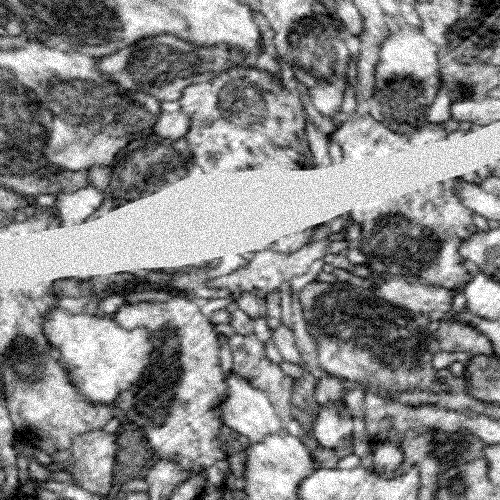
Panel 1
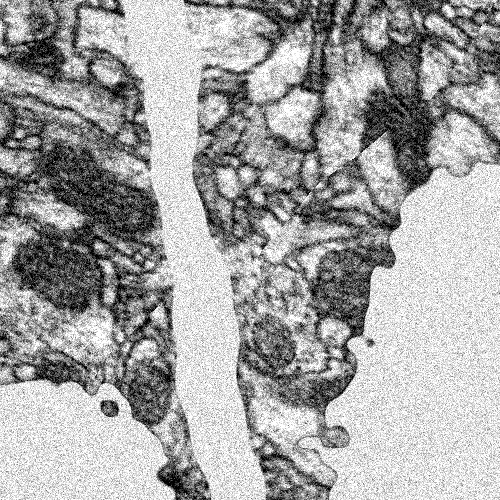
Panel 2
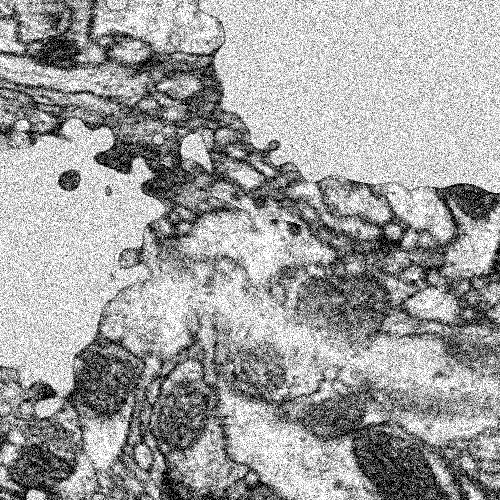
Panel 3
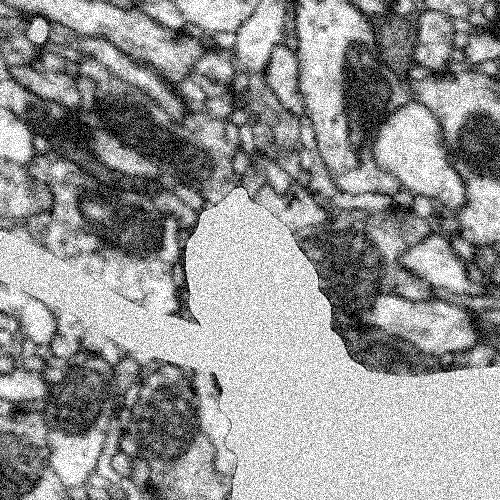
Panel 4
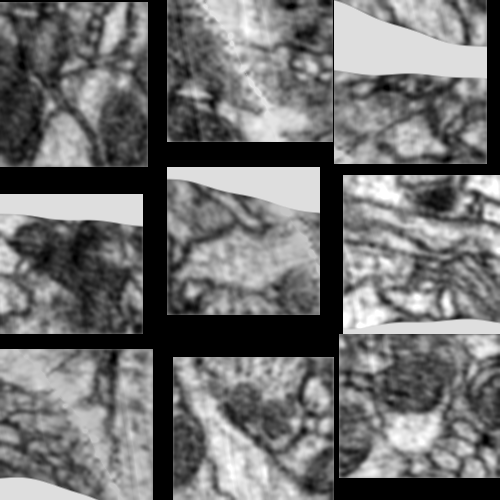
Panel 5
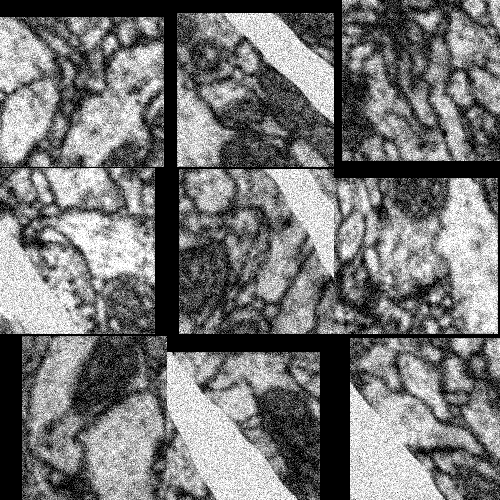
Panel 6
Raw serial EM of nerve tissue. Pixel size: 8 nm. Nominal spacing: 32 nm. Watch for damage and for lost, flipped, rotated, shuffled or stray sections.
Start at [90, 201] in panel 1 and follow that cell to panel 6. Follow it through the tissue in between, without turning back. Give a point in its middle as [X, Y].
[420, 378]

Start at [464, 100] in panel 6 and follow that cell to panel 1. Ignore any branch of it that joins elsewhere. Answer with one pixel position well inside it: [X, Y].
[356, 400]

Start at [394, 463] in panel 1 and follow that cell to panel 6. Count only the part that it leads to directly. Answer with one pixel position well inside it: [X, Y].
[474, 5]

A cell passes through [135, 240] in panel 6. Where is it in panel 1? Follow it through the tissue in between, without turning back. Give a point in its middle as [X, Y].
[268, 269]

